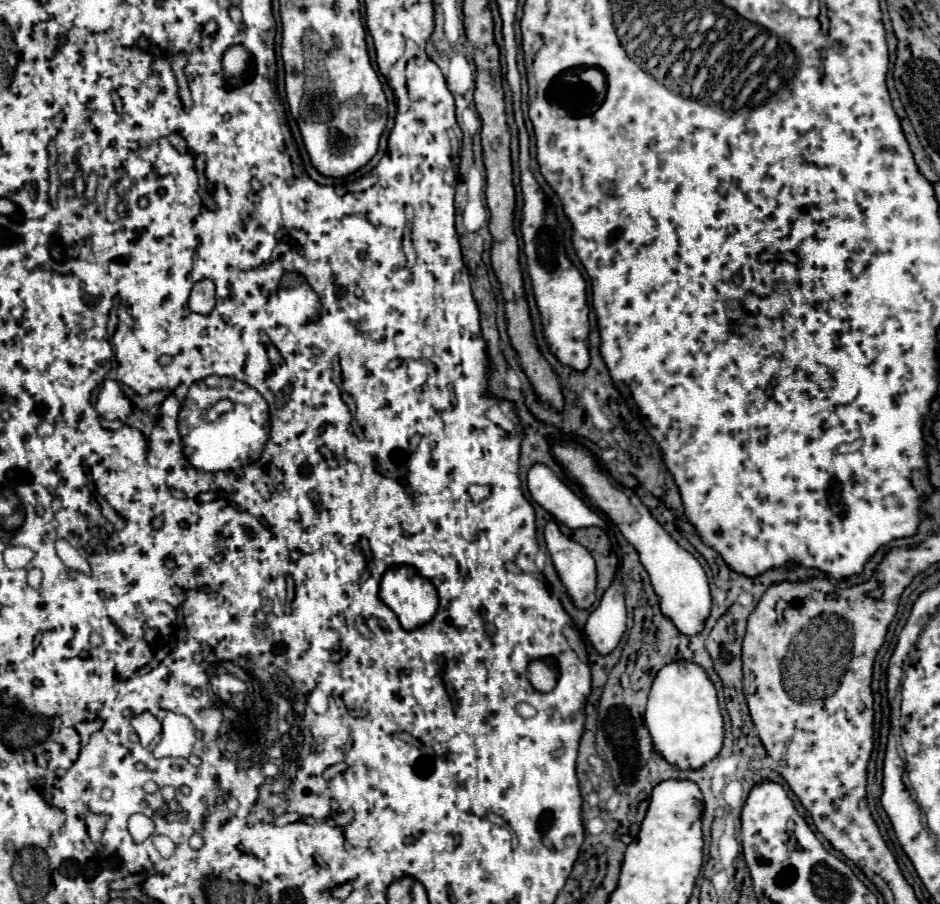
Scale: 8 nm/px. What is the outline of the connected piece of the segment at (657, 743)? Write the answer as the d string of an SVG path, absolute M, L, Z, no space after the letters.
M673 662L659 670L649 692L649 704L645 712L645 722L653 738L653 748L669 764L675 764L679 770L699 770L709 760L713 760L723 746L723 718L719 710L719 700L713 682L707 678L701 666L693 662Z

